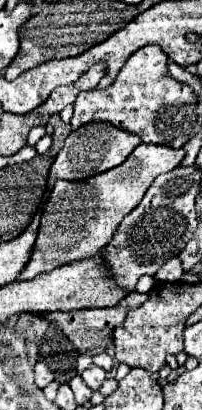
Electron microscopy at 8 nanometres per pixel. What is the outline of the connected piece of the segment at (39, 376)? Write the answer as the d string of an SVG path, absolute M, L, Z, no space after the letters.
M36 363L36 367L34 367L34 375L36 375L36 385L38 385L40 389L44 389L48 383L54 381L54 373L52 373L50 367L44 365L44 363Z

